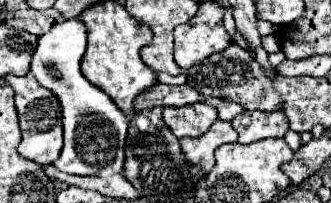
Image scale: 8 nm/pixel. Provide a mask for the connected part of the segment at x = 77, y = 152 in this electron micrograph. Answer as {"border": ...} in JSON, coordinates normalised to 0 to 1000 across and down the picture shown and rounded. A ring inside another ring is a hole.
{"border":[[[208,94],[157,133],[118,182],[118,222],[94,291],[94,360],[106,389],[154,438],[184,507],[196,714],[178,783],[160,803],[190,852],[221,862],[360,862],[378,813],[378,675],[390,576],[353,537],[323,458],[275,419],[239,340],[263,232],[260,133],[233,94]],[[172,261],[172,271],[166,271]],[[227,281],[227,300],[221,300]]]}

